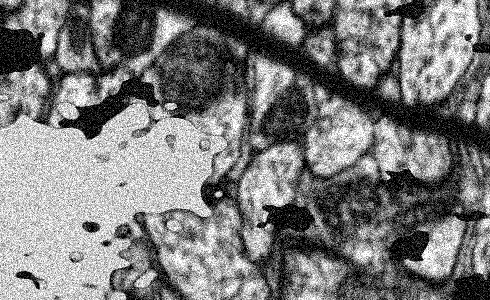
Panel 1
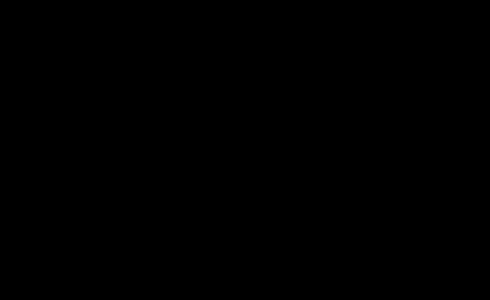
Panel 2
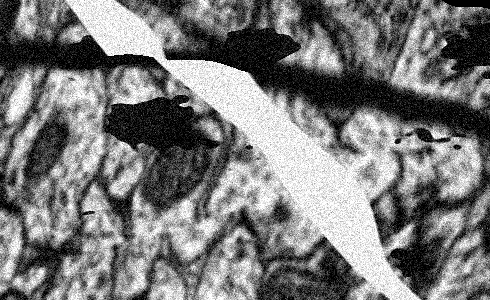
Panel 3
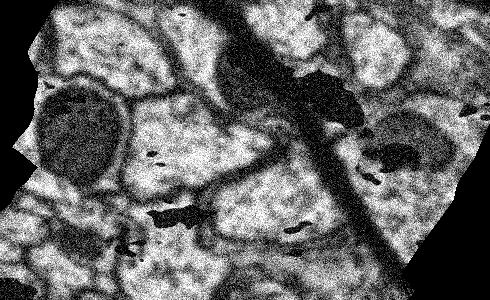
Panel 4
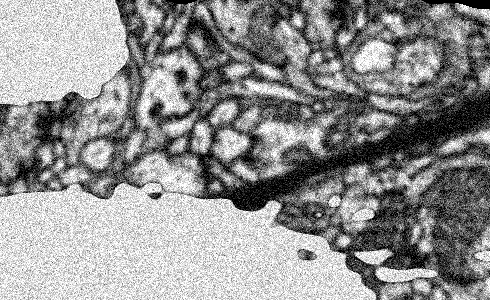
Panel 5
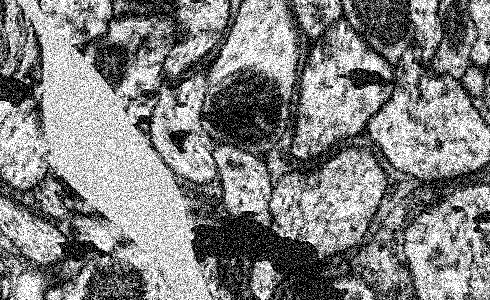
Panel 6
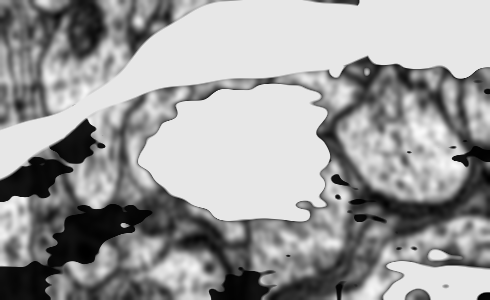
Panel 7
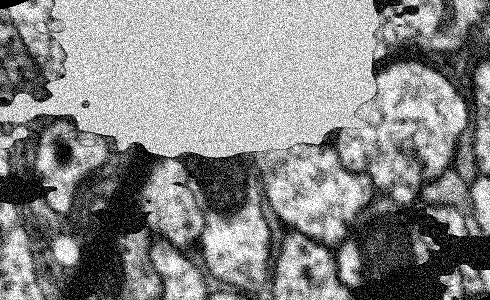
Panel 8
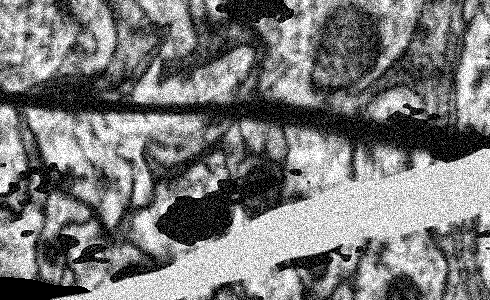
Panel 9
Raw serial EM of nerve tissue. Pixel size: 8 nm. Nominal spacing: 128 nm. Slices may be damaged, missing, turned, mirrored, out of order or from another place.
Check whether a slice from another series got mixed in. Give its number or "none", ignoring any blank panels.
5

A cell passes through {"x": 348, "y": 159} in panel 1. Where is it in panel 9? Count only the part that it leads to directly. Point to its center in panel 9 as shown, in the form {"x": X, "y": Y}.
{"x": 319, "y": 175}

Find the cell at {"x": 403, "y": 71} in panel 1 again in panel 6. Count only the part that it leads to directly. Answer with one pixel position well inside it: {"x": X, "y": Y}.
{"x": 73, "y": 8}

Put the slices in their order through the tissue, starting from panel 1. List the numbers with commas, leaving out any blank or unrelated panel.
1, 3, 4, 6, 7, 8, 9

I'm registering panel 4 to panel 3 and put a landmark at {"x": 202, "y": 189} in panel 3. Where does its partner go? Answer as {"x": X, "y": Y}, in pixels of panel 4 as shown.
{"x": 225, "y": 100}

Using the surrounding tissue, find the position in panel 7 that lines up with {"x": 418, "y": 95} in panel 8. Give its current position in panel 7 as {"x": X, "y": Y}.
{"x": 430, "y": 171}

